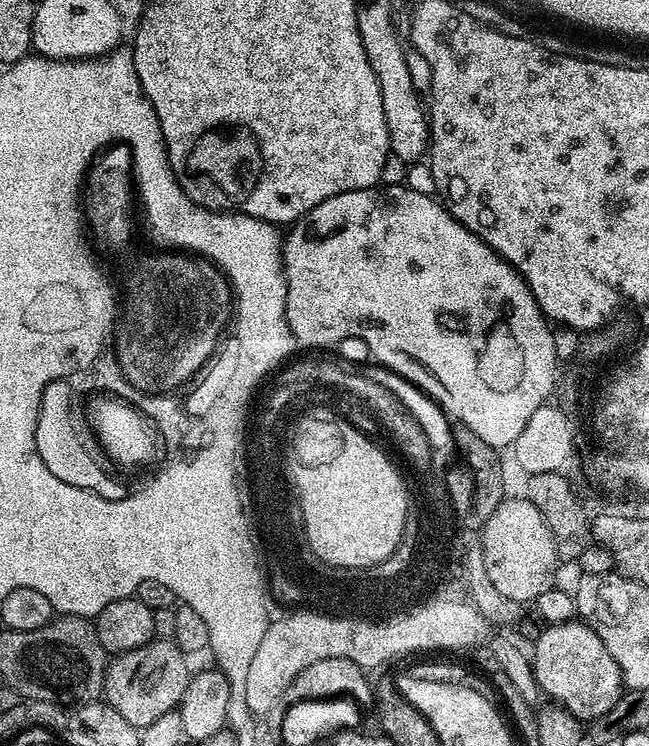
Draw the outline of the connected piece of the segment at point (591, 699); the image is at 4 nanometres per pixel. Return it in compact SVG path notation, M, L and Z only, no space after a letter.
M569 622L566 624L549 624L543 629L545 632L536 640L536 653L531 653L531 664L536 680L540 684L540 691L549 701L555 702L570 714L574 714L581 722L591 722L602 718L614 705L620 701L625 691L624 679L620 673L618 662L610 658L610 650L598 638L594 629L583 622Z

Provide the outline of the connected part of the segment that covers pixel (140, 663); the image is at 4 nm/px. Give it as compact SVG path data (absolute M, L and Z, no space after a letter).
M155 638L146 646L138 646L138 650L113 655L104 675L103 699L114 706L130 726L138 729L150 726L150 722L162 718L162 714L179 709L190 679L188 660L189 657L175 642Z

